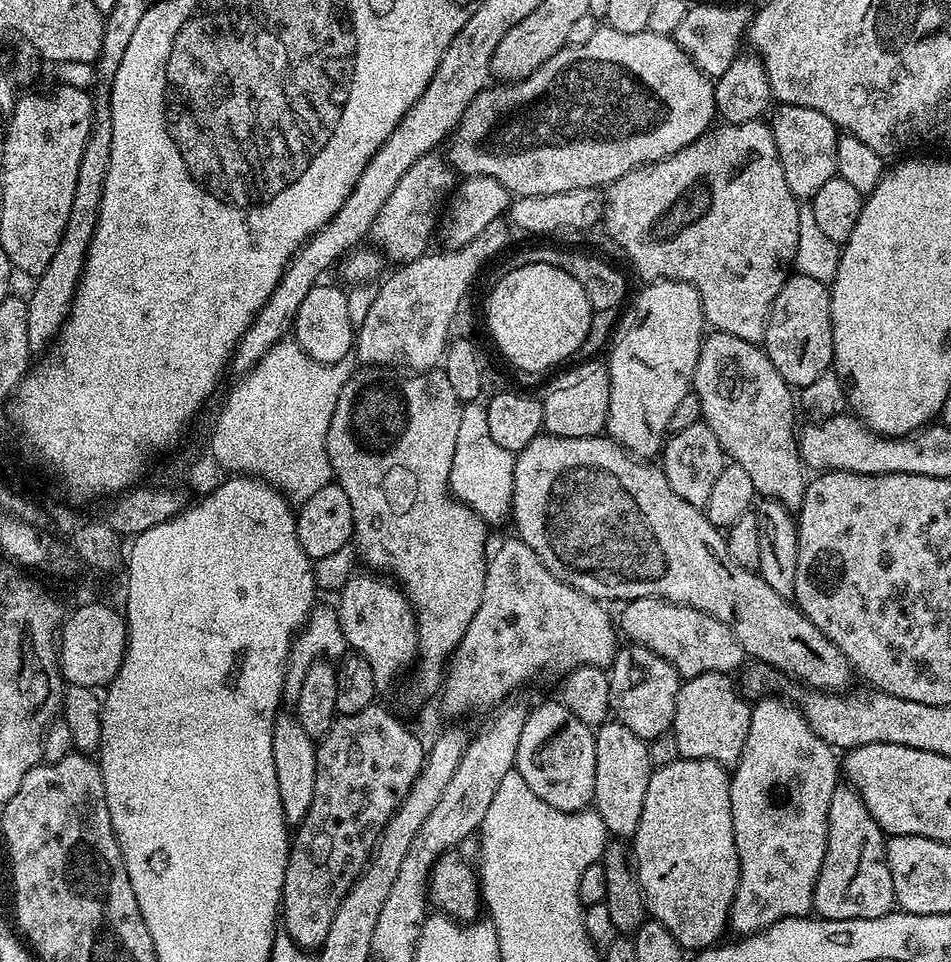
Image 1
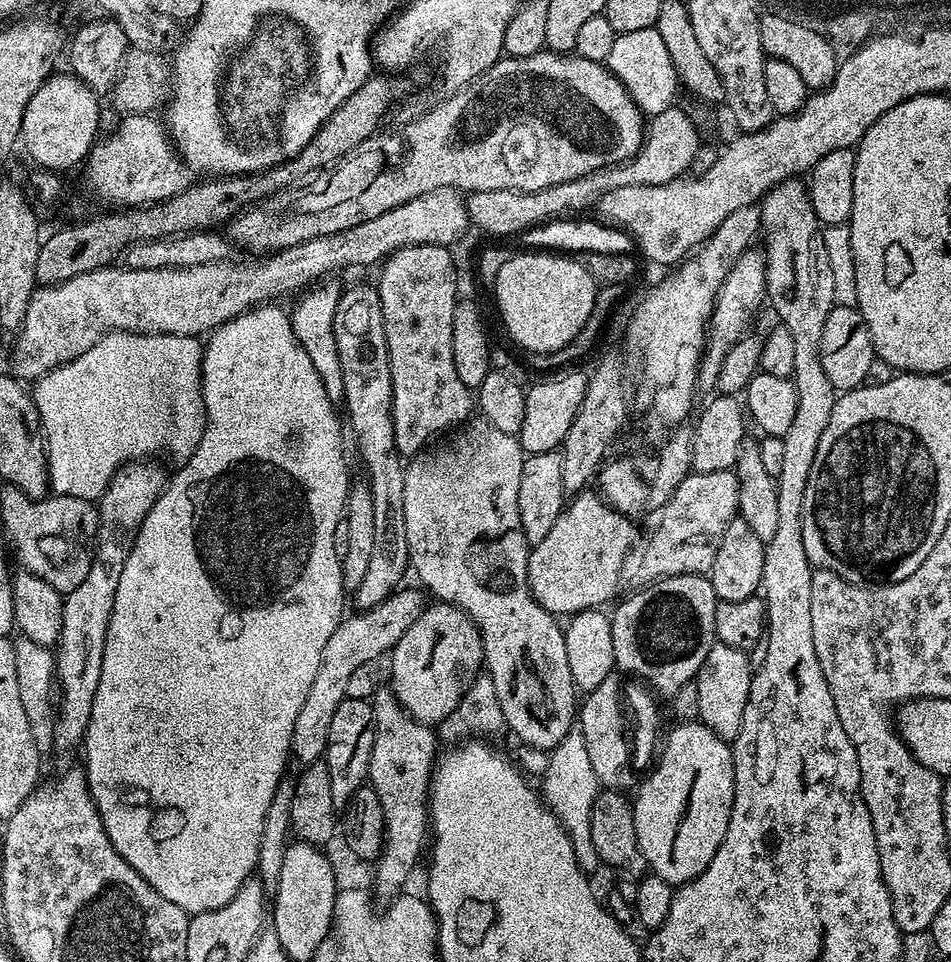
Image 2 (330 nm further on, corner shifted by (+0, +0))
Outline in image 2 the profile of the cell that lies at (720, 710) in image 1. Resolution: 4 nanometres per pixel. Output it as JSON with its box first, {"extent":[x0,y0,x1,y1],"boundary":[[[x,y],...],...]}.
{"extent":[695,642,753,742],"boundary":[[[717,642],[712,645],[710,654],[706,654],[706,662],[702,662],[695,678],[699,723],[706,725],[718,738],[729,742],[738,738],[738,730],[742,730],[742,714],[750,698],[753,671],[748,654],[734,646]]]}

